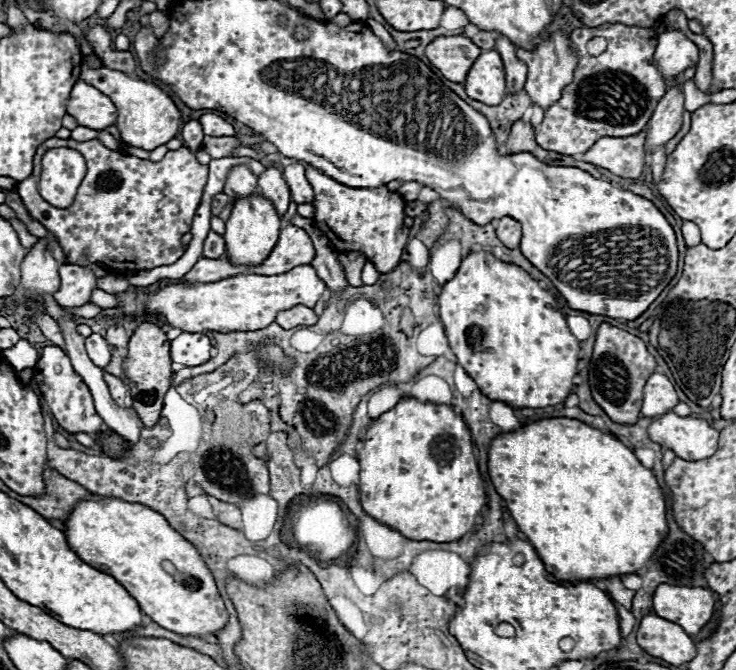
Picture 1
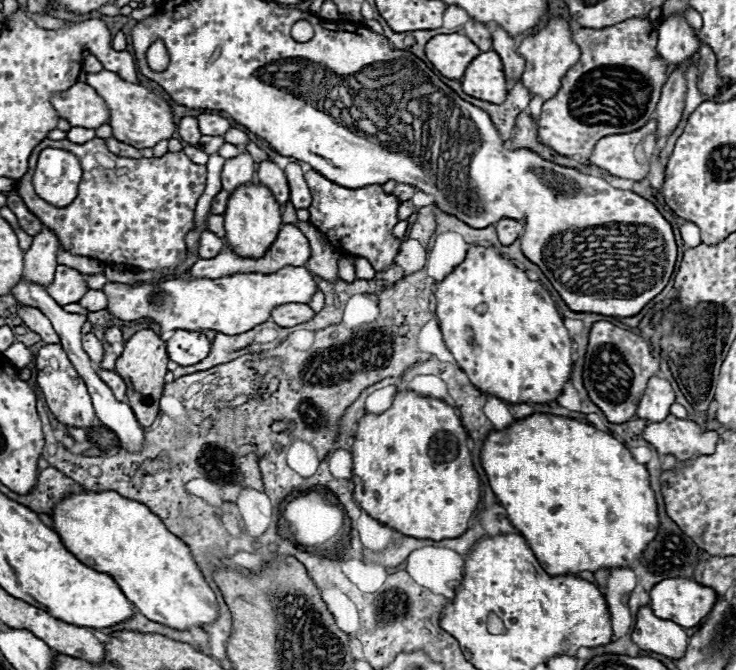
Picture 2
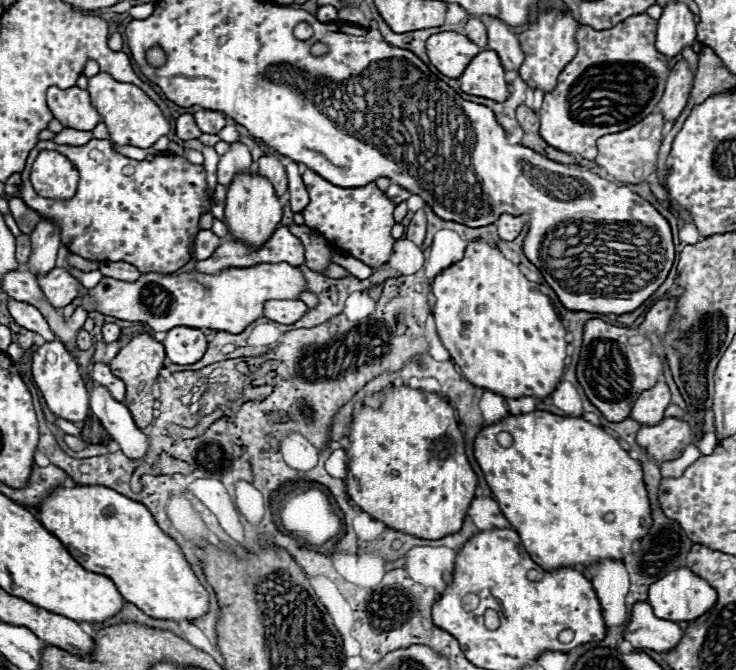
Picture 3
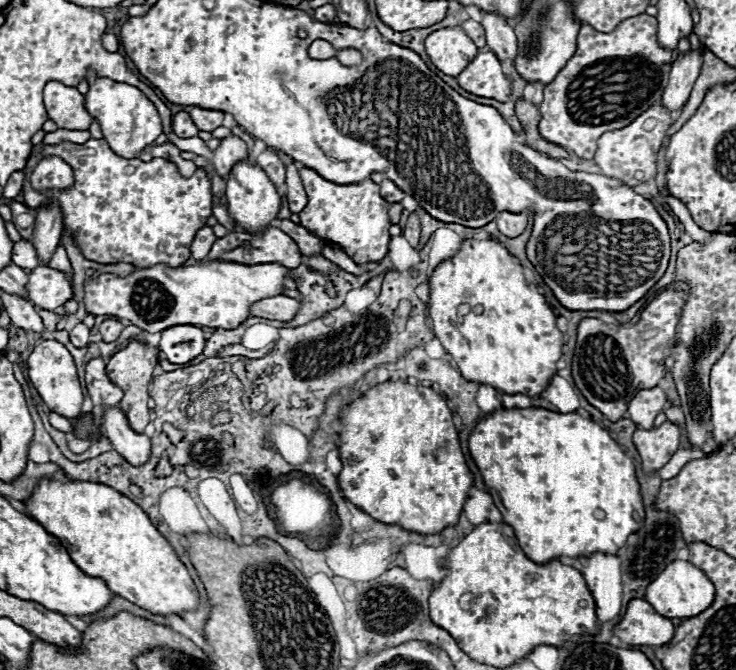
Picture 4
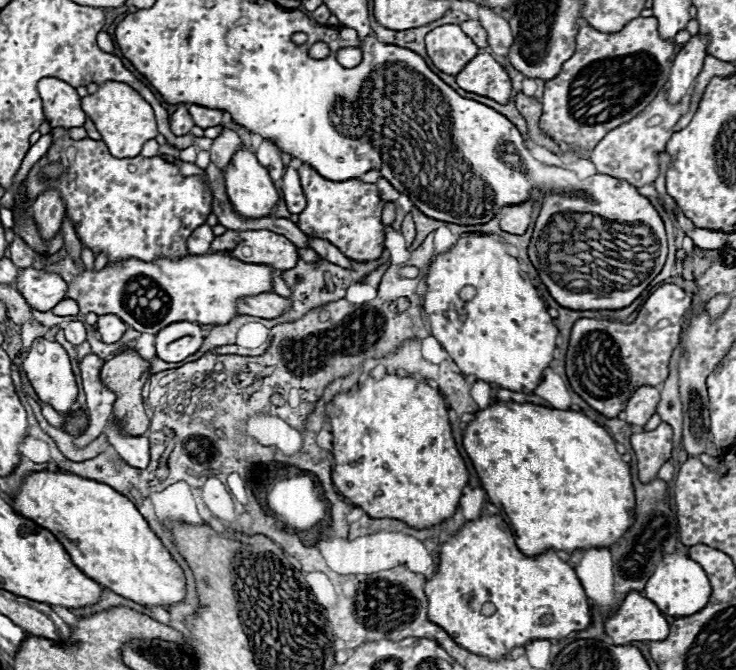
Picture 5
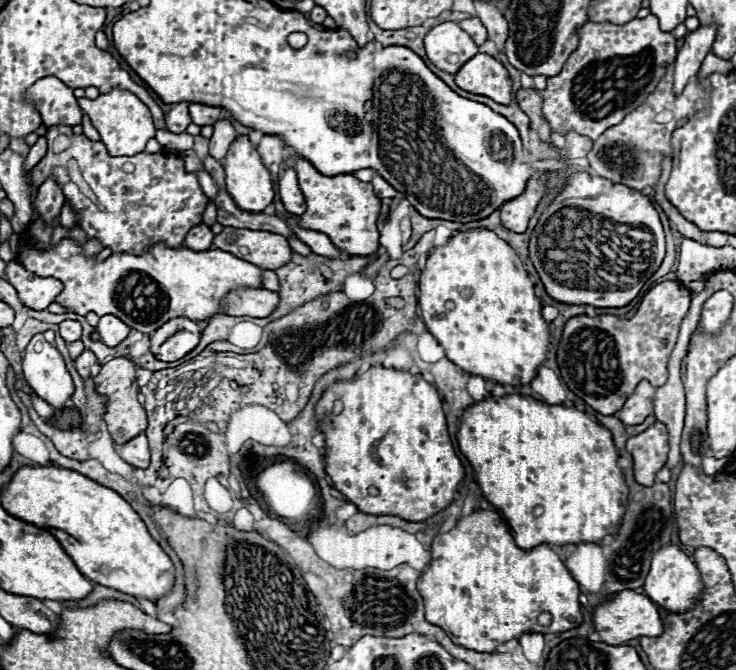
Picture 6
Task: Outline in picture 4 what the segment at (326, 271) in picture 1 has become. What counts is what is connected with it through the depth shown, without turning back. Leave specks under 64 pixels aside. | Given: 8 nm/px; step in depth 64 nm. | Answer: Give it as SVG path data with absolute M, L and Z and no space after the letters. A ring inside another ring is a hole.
M274 220L270 226L280 228L280 230L284 230L290 238L294 238L306 258L310 258L310 256L314 256L314 254L322 254L322 248L326 246L326 242L324 242L322 238L310 234L304 226L298 226L298 224L294 224L292 220Z

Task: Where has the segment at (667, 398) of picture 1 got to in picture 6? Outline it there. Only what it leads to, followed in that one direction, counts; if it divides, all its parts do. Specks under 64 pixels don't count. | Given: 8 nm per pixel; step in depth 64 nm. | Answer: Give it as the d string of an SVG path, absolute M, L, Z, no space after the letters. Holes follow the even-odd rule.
M640 382L634 390L634 394L628 396L624 408L620 412L616 412L616 416L626 424L626 426L636 426L642 424L652 412L652 402L654 402L654 394L656 388L650 386L648 382Z

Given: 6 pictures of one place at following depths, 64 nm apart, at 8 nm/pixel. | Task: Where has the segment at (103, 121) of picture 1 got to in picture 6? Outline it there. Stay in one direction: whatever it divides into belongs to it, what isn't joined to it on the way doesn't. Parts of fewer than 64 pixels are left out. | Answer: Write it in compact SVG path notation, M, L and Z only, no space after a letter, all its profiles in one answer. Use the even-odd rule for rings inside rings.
M54 76L40 78L28 90L28 98L36 104L46 126L78 126L82 122L82 110L74 90Z

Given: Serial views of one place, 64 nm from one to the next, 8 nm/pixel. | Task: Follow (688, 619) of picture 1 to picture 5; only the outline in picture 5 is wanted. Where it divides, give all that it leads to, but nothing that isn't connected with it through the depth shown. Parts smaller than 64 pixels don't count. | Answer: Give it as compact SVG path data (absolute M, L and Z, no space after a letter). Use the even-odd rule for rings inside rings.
M678 554L664 556L644 588L644 596L648 600L652 600L662 614L672 616L672 618L692 616L696 612L700 612L708 604L710 594L712 594L712 586L710 586L706 572L690 558L682 558Z

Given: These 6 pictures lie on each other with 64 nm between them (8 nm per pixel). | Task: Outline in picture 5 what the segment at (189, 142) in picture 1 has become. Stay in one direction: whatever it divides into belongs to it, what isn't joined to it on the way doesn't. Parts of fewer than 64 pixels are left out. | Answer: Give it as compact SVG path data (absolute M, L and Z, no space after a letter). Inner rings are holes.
M180 104L180 108L170 116L170 128L176 136L184 136L190 134L190 130L194 128L194 122L188 114L188 108L184 104Z

